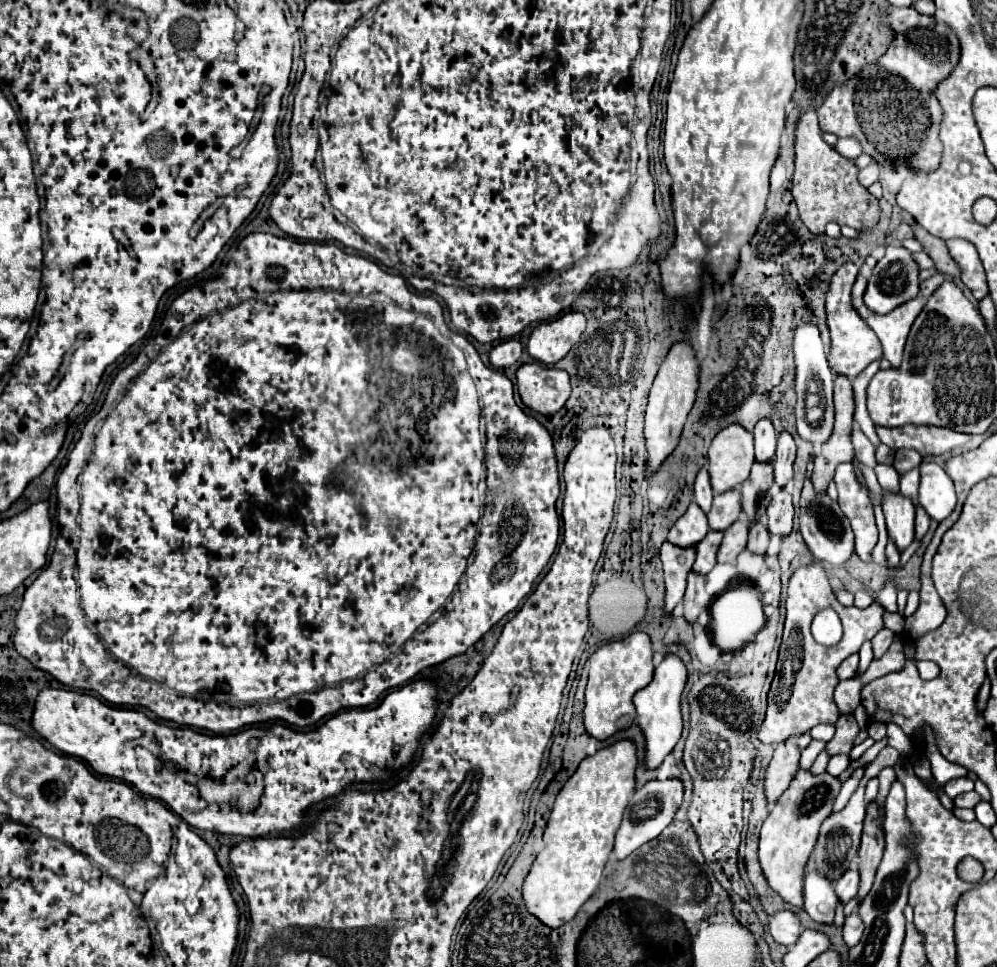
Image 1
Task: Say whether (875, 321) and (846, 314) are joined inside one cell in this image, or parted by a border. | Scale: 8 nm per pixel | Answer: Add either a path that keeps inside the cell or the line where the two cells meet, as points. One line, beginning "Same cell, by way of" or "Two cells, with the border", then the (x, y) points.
Two cells, with the border (859, 275), (853, 288), (853, 306), (870, 326), (870, 329), (878, 336), (883, 349), (883, 357)

